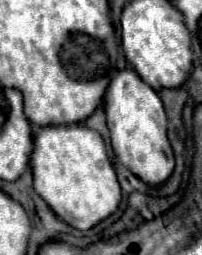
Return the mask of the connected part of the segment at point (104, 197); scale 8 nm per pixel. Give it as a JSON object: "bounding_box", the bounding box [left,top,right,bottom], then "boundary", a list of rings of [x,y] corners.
{"bounding_box":[31,122,121,229],"boundary":[[[83,122],[43,127],[33,141],[31,171],[35,191],[57,217],[75,229],[91,229],[109,217],[121,201],[121,187],[109,161],[105,143],[97,131],[89,129]]]}

